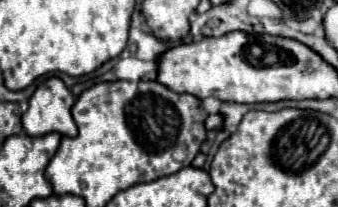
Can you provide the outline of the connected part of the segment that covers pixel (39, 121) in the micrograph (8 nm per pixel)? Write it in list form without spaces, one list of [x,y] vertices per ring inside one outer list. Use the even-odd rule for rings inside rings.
[[[59,78],[45,80],[29,100],[29,110],[23,114],[23,128],[29,136],[57,132],[61,136],[77,136],[77,126],[71,116],[75,96]]]

